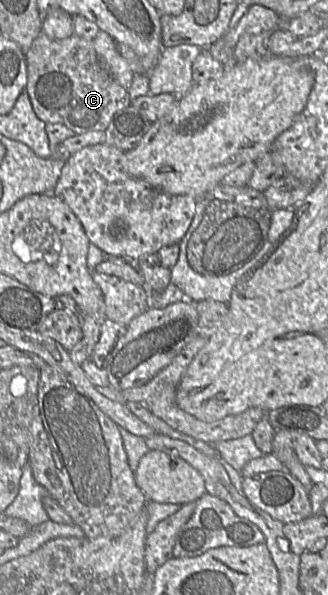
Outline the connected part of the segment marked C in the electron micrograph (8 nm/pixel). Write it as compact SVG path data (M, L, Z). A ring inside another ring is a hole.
M41 32L25 51L27 63L27 84L24 92L30 98L37 117L45 123L59 123L75 134L104 131L119 110L132 105L128 91L117 83L100 64L93 40L76 34L65 39L51 39Z

